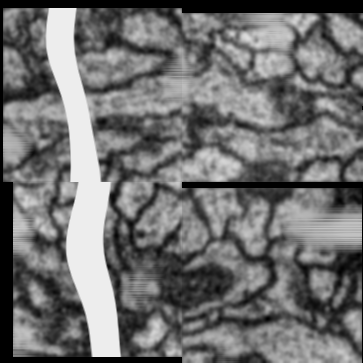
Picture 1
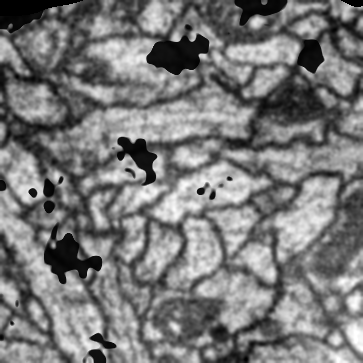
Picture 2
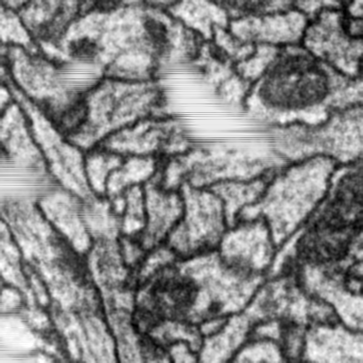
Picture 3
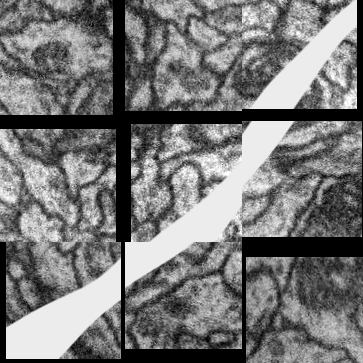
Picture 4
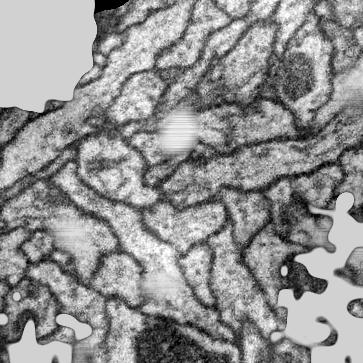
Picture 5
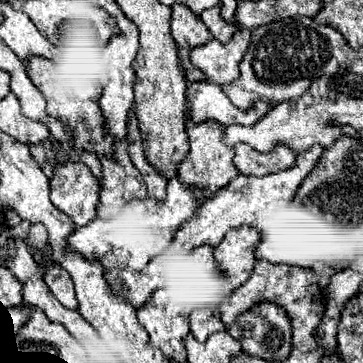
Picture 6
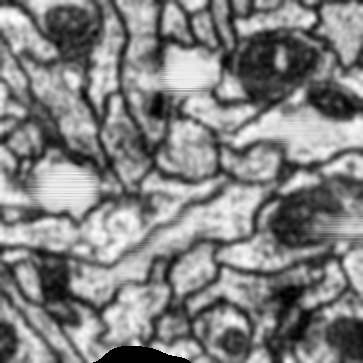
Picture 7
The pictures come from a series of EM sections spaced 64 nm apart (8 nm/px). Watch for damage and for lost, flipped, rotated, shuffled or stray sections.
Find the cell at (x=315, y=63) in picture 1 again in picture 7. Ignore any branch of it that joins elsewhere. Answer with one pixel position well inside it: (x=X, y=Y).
(x=344, y=25)

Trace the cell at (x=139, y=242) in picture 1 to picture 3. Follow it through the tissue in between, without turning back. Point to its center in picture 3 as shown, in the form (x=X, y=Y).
(x=164, y=212)

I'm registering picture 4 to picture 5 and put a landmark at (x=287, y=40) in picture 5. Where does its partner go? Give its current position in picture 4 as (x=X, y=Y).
(x=15, y=60)

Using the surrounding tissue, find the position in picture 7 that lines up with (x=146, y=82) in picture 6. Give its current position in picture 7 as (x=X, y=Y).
(x=131, y=77)

